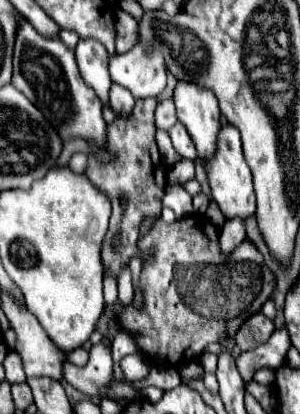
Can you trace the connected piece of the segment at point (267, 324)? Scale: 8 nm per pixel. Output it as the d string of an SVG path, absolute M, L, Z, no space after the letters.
M255 313L249 317L249 321L245 321L245 325L241 325L241 329L237 331L235 343L239 345L241 351L251 351L263 345L273 331L275 331L273 321L267 319L263 313Z

